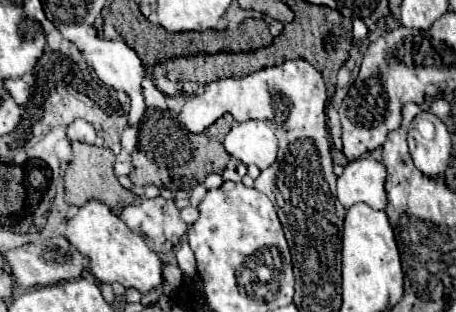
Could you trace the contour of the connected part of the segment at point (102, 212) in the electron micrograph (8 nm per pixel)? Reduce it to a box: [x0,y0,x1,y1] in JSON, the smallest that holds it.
[64,200,172,296]

